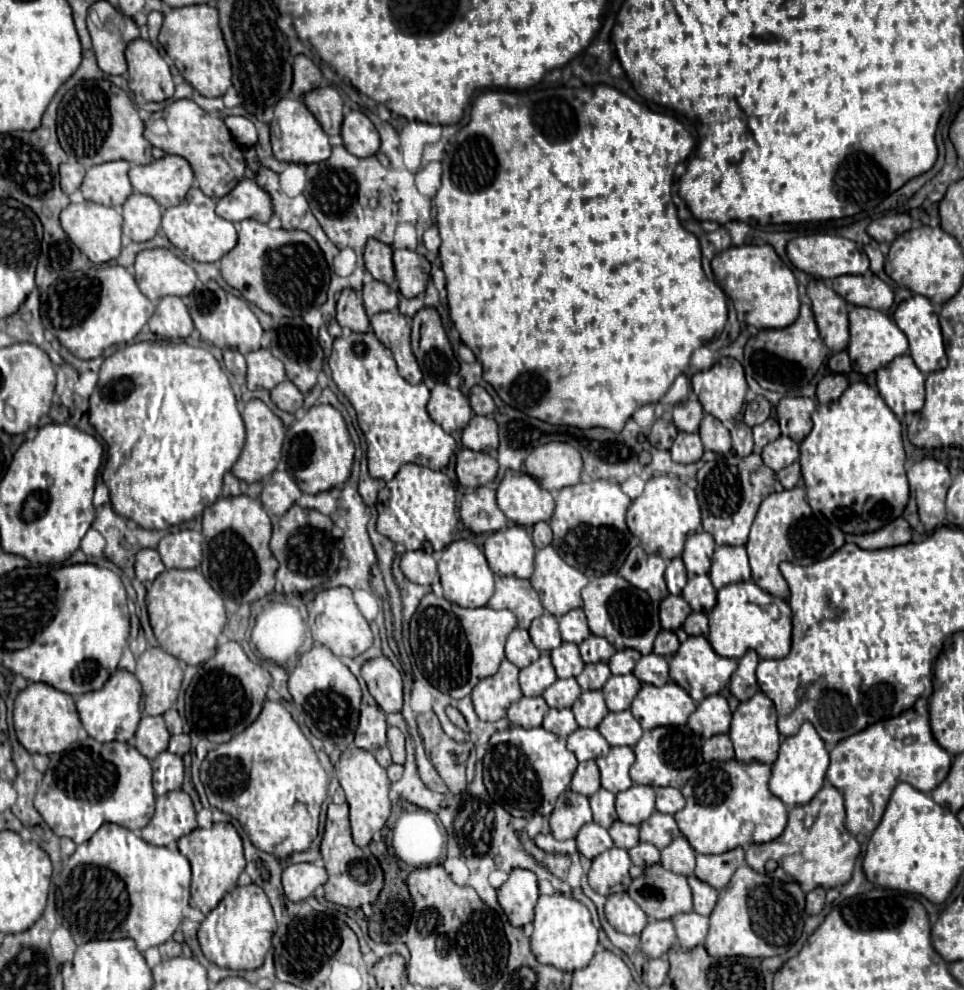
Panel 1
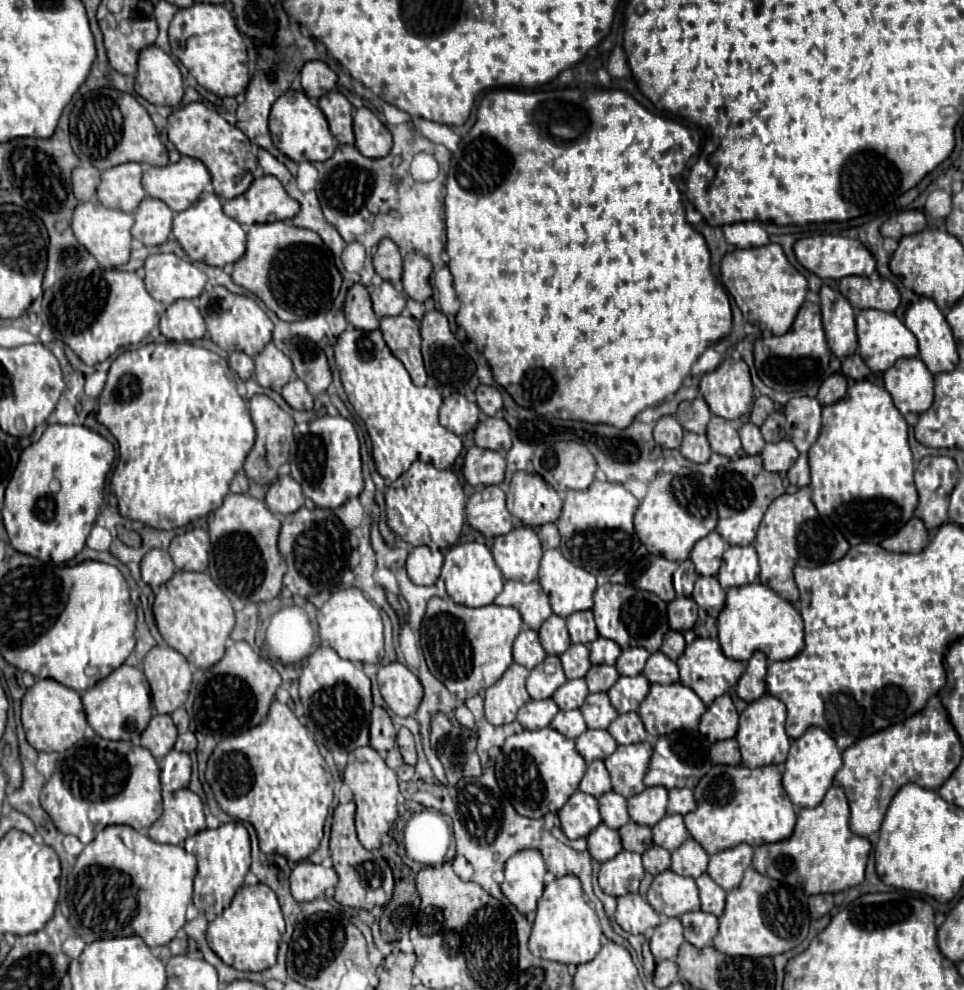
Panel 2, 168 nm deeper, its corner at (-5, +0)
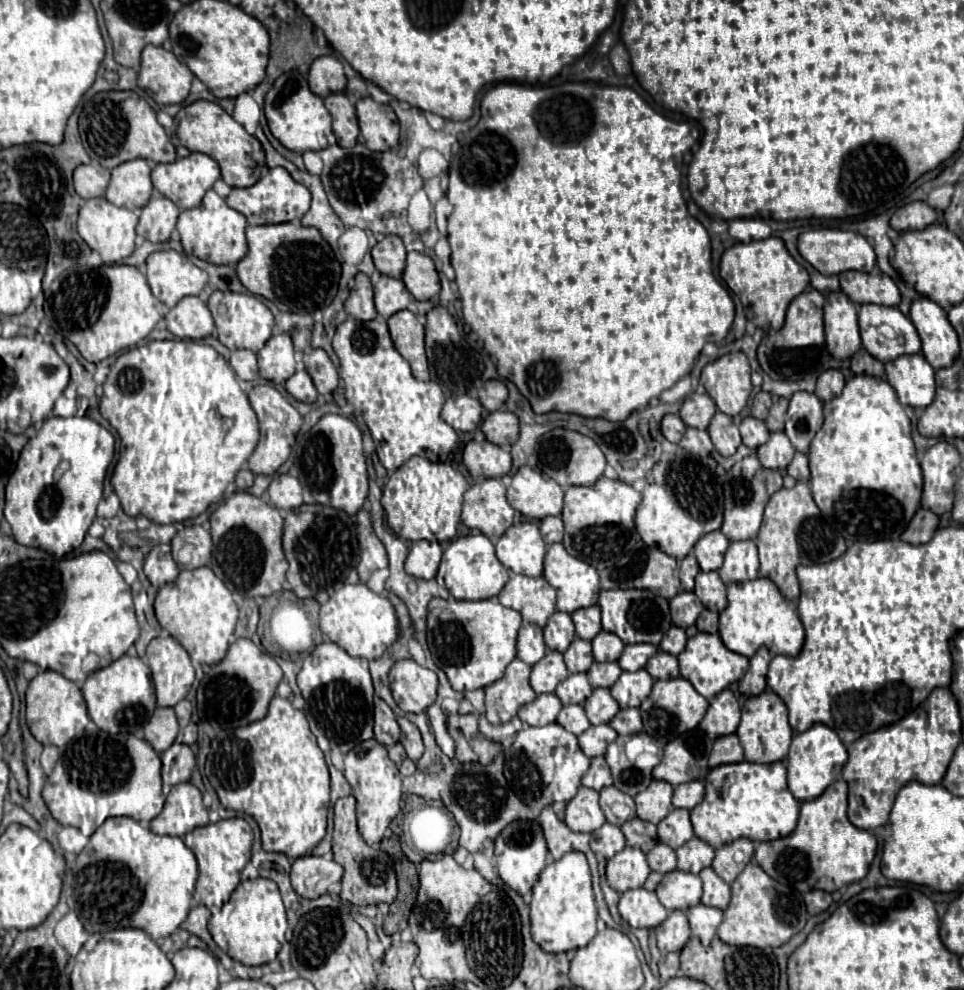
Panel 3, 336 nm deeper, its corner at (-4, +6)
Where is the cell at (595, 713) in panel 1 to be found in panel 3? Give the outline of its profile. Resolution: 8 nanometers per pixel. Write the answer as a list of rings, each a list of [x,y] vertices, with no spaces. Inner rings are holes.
[[[594,689],[594,693],[584,701],[584,711],[592,725],[602,725],[610,723],[610,719],[620,711],[620,707],[612,699],[608,689]]]

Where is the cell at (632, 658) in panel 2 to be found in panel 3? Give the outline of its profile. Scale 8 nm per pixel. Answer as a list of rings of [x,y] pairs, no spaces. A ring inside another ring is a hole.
[[[638,643],[638,645],[626,645],[620,659],[618,659],[618,665],[624,669],[624,671],[638,671],[638,669],[644,669],[646,661],[658,651],[658,647],[654,645],[646,645],[646,643]]]

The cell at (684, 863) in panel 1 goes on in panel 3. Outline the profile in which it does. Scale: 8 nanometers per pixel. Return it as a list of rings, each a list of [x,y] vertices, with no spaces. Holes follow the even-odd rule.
[[[692,837],[680,849],[676,849],[676,857],[678,857],[680,871],[700,873],[704,867],[710,867],[710,863],[714,859],[714,849],[708,843],[704,843],[702,839]]]

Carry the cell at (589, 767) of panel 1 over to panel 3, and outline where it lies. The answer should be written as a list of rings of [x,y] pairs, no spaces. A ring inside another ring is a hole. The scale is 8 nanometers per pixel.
[[[600,755],[600,757],[594,757],[594,759],[590,761],[590,769],[588,769],[588,771],[584,773],[584,777],[582,777],[582,785],[584,785],[584,787],[590,787],[590,789],[596,789],[596,791],[612,785],[610,767],[608,767],[608,763],[604,761],[602,755]]]

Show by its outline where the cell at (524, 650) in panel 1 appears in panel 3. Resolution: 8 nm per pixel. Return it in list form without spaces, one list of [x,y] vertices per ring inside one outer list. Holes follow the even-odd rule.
[[[524,623],[518,631],[518,659],[522,659],[528,665],[538,663],[546,655],[546,645],[542,639],[542,629],[532,623]]]

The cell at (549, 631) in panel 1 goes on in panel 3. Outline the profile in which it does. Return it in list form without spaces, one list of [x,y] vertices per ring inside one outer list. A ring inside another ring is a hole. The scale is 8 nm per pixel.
[[[554,611],[544,627],[544,643],[548,649],[564,653],[574,639],[574,623],[568,613]]]

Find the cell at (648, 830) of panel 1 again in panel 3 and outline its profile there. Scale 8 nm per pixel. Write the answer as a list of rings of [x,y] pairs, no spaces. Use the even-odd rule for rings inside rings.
[[[672,809],[658,823],[658,839],[672,849],[678,849],[692,837],[694,837],[694,831],[690,823],[690,813],[686,809]]]

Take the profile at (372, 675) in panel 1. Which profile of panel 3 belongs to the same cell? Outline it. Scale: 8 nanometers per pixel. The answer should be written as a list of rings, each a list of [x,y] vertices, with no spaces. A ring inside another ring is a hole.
[[[412,659],[396,661],[388,679],[394,701],[406,713],[422,713],[436,699],[436,673],[420,667]]]

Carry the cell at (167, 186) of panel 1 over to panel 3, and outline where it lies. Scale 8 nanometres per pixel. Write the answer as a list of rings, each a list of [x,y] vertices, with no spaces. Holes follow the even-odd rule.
[[[190,153],[174,163],[152,169],[152,185],[180,209],[200,205],[204,193],[220,179],[216,161],[204,153]]]

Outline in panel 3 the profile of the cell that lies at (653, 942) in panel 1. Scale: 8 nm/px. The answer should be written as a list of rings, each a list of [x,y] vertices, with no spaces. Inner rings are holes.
[[[672,911],[668,919],[660,923],[654,931],[656,931],[660,953],[670,953],[670,951],[678,953],[690,939],[690,927],[684,911]]]

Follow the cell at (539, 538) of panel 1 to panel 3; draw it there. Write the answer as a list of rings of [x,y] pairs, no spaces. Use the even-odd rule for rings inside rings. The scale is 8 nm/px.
[[[546,517],[540,521],[540,533],[544,537],[544,541],[548,545],[552,543],[558,543],[562,541],[562,535],[564,535],[564,523],[560,517]]]

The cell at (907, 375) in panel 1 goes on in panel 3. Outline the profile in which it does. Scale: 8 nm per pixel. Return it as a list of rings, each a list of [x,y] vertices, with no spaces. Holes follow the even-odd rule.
[[[922,353],[900,355],[898,359],[886,363],[886,377],[902,405],[924,409],[932,403],[936,393],[934,369]]]

